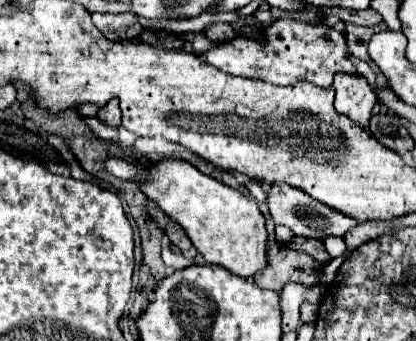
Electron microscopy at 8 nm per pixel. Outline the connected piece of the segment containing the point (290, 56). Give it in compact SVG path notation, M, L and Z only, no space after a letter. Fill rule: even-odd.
M276 19L266 27L268 33L268 45L260 49L254 41L248 41L244 37L222 41L212 45L210 49L198 53L202 61L208 65L240 77L258 77L262 81L274 83L274 85L292 85L296 79L306 79L316 85L330 85L334 73L356 73L354 65L346 57L346 41L344 35L338 33L332 27L324 25L312 25L298 19Z

